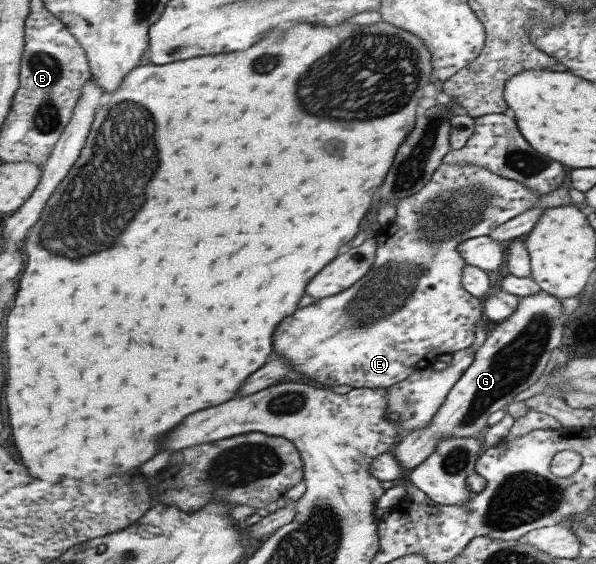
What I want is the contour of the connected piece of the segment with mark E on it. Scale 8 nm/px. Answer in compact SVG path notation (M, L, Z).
M497 175L497 194L485 190L485 186L444 192L427 204L419 222L417 208L411 206L411 198L401 200L395 204L395 221L377 234L376 261L367 276L351 288L319 299L285 318L285 322L277 326L275 356L288 360L295 372L327 386L346 384L353 389L388 389L409 378L416 370L433 368L441 354L453 355L469 348L475 342L477 322L486 328L488 319L484 314L483 300L464 287L463 273L468 264L461 256L459 246L469 239L490 236L498 226L533 208L540 195L523 182Z

